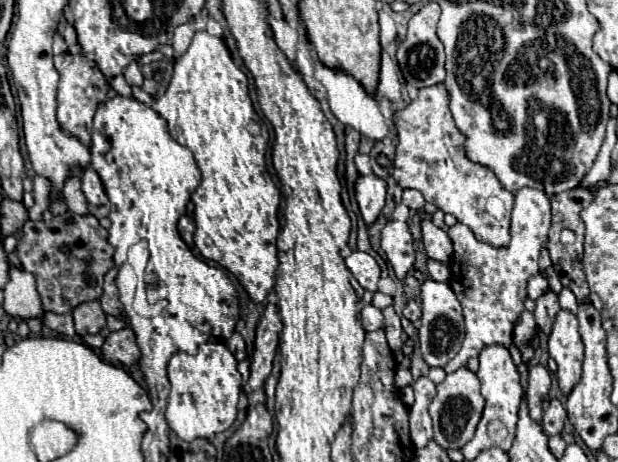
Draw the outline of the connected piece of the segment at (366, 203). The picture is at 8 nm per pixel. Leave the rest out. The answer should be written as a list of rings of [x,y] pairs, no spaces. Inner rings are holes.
[[[360,175],[356,181],[356,201],[366,225],[372,225],[380,215],[386,199],[386,183],[376,175]]]

